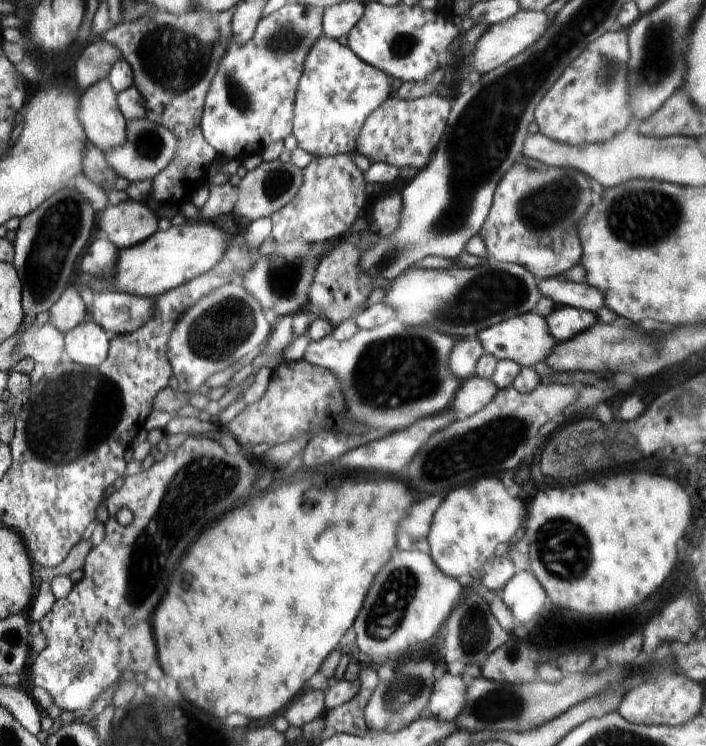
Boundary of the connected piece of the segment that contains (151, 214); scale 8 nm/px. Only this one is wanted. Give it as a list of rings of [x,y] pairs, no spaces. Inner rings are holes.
[[[127,199],[117,206],[109,206],[102,212],[100,226],[101,230],[106,233],[107,240],[118,249],[131,248],[140,245],[148,238],[151,238],[158,229],[159,219],[156,211],[150,209],[147,203],[140,203]]]

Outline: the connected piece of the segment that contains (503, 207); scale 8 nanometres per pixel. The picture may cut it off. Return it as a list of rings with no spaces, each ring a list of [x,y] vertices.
[[[524,158],[518,160],[508,171],[504,174],[504,177],[500,180],[498,187],[495,189],[493,196],[492,207],[490,208],[488,217],[485,224],[482,226],[479,233],[484,242],[486,243],[486,249],[491,262],[498,263],[516,263],[524,266],[537,280],[553,277],[561,277],[565,275],[567,270],[570,270],[575,265],[579,264],[582,259],[583,249],[581,241],[578,235],[580,222],[586,217],[588,210],[590,210],[592,204],[594,204],[594,193],[590,187],[590,180],[581,171],[571,167],[546,167],[544,171],[536,171],[532,168],[528,168]]]

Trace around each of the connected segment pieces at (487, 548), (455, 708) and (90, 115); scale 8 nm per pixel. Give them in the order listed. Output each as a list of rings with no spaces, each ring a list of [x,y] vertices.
[[[499,476],[480,479],[472,486],[463,485],[445,493],[444,501],[435,511],[427,535],[430,557],[435,566],[448,577],[470,575],[481,569],[498,544],[508,543],[520,525],[524,527],[527,512],[519,496],[511,496]]]
[[[446,672],[436,681],[428,704],[432,715],[444,721],[456,721],[467,698],[468,680]]]
[[[102,80],[78,98],[77,118],[88,141],[104,155],[109,154],[126,139],[126,124],[109,80]]]

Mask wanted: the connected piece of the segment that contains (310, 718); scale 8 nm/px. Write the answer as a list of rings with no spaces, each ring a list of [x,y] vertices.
[[[321,690],[303,692],[295,701],[286,708],[283,716],[290,726],[303,728],[318,718],[325,709]]]

